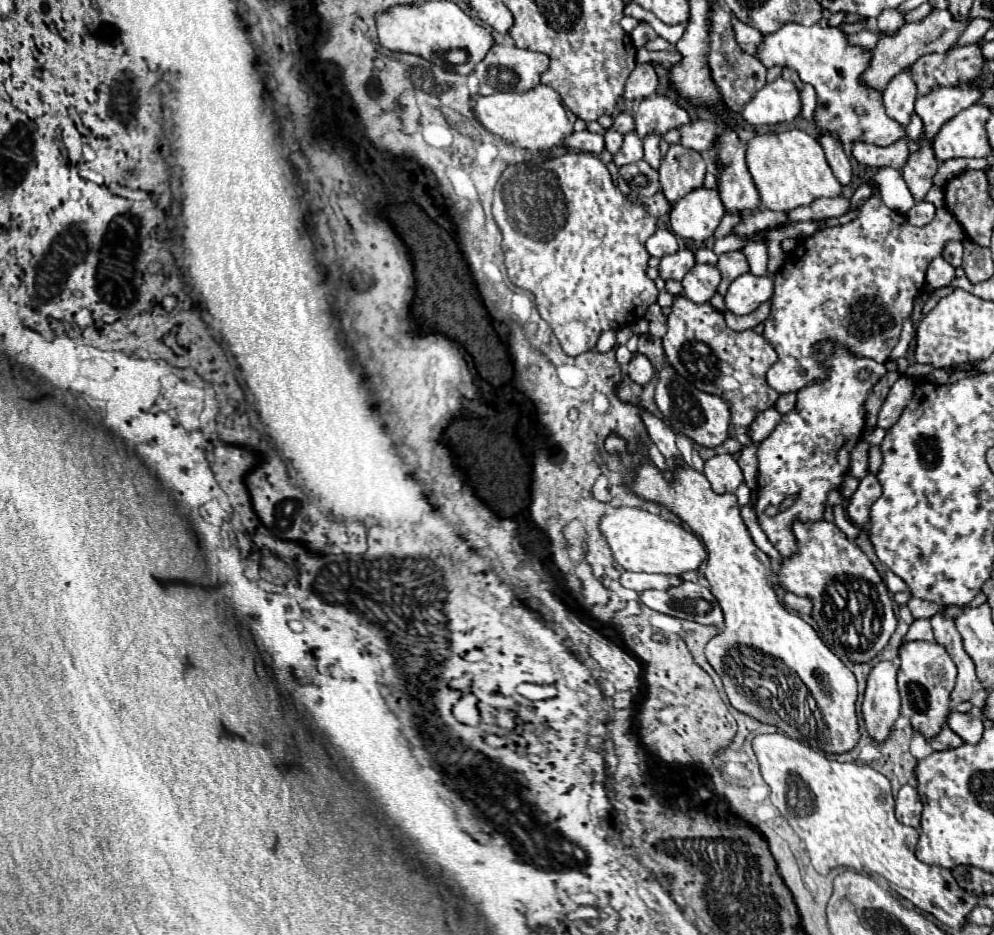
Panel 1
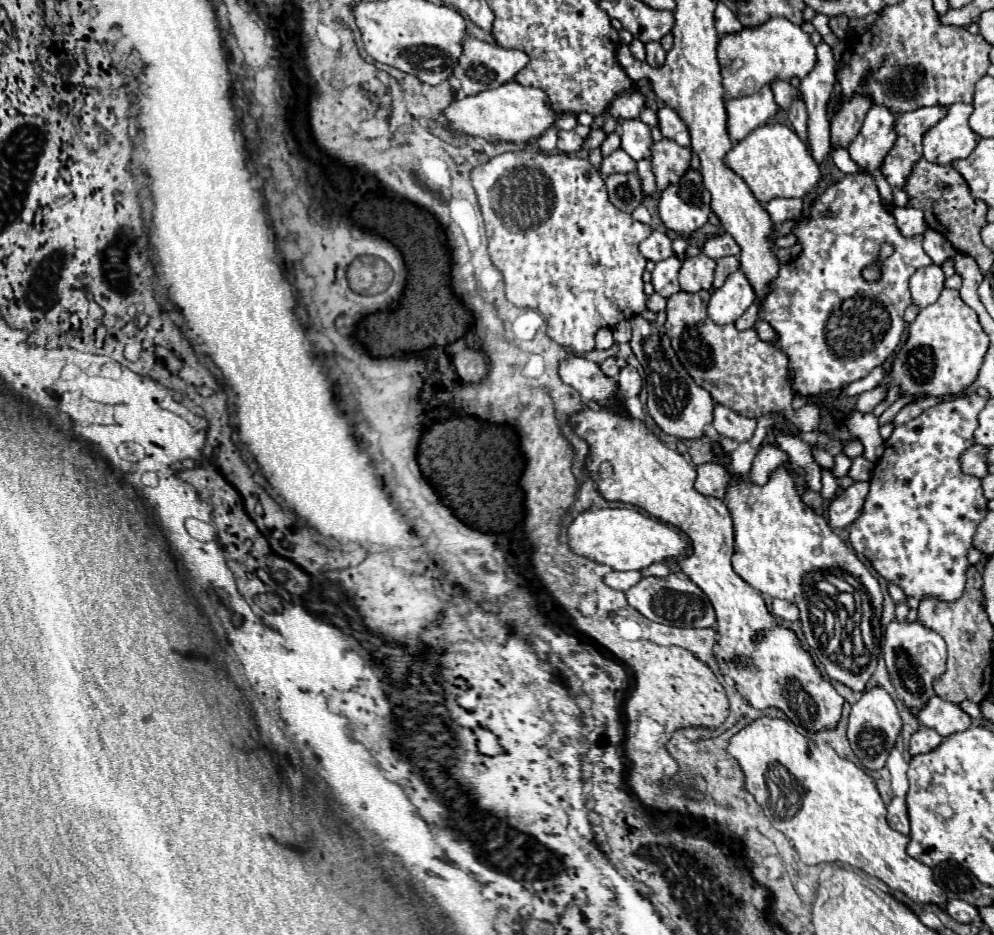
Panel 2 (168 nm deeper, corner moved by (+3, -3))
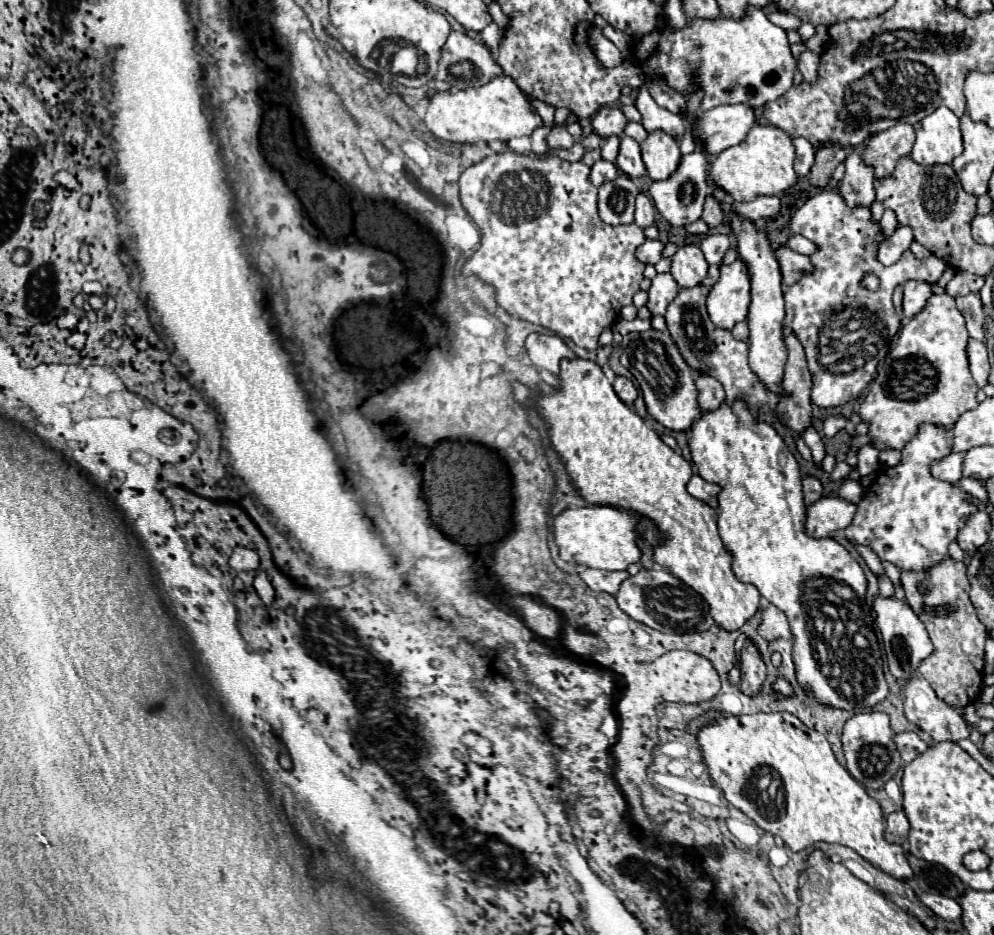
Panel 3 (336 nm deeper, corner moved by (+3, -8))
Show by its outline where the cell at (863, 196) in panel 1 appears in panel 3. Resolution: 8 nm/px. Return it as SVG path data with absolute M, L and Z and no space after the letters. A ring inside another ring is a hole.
M708 235L700 243L700 249L702 249L706 261L710 265L716 265L716 263L722 261L724 253L730 249L730 237L728 235Z

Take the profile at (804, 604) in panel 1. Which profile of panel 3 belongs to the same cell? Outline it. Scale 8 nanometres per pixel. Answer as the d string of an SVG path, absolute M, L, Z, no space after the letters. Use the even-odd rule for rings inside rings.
M768 605L762 611L762 623L760 623L758 631L768 641L778 639L778 637L784 637L784 639L792 637L792 631L788 627L788 617L778 607L774 607L774 605Z

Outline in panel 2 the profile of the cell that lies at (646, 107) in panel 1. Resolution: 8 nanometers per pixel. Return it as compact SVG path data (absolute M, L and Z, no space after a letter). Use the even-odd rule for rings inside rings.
M638 118L622 122L622 150L636 162L650 156L652 152L650 128Z

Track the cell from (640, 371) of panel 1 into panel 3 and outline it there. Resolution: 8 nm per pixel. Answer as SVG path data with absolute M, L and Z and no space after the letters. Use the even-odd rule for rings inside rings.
M616 377L614 391L626 405L632 405L636 401L636 397L638 397L638 391L636 391L634 383L628 377Z

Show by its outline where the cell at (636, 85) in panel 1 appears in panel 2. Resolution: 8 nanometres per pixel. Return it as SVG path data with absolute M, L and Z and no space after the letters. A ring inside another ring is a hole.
M624 92L612 104L608 106L608 114L614 116L616 120L632 120L638 118L640 110L644 108L644 96L640 92Z

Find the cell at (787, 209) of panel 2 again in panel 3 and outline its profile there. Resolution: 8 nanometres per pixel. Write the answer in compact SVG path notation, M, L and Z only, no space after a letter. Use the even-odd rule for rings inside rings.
M758 197L754 201L740 201L734 205L734 211L748 219L770 219L776 217L782 209L782 201L778 197Z

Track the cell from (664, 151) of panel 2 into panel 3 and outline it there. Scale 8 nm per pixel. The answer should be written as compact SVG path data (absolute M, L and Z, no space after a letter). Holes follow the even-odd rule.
M654 131L642 143L642 159L652 181L668 179L680 165L682 153L674 137L664 131Z

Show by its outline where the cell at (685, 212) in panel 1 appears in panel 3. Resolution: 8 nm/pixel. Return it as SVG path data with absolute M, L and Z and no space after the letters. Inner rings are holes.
M694 151L690 155L684 155L680 161L680 167L674 175L670 175L666 181L654 181L650 187L650 197L658 209L658 213L674 227L684 227L688 223L694 223L702 217L704 199L710 193L708 187L708 159L704 153Z

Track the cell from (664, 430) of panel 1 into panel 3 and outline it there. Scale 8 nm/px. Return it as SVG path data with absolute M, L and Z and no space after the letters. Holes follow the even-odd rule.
M532 333L526 339L526 353L538 369L546 369L552 375L560 375L560 363L564 359L576 359L570 347L556 335Z

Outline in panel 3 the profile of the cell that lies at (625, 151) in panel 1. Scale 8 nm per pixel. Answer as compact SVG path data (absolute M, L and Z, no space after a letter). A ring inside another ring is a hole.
M600 159L600 161L596 161L596 163L592 165L590 181L592 181L594 185L602 185L602 183L606 183L606 181L614 181L616 177L618 177L618 169L616 169L614 163Z

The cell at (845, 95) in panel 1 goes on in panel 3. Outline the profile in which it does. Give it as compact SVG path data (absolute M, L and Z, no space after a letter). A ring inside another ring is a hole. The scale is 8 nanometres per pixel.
M748 7L746 17L740 21L726 17L716 21L692 19L676 33L666 27L656 29L636 41L634 55L646 75L662 75L670 87L684 95L696 87L704 89L702 111L732 103L762 107L784 95L792 87L794 73L798 71L798 61L790 51L786 31L754 7Z

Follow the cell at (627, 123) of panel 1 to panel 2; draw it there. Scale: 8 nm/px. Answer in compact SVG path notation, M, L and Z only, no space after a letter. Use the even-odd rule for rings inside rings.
M594 128L588 136L586 136L586 140L584 140L584 150L590 150L590 148L598 148L602 142L604 142L604 138L606 138L606 134L600 130L600 128Z

